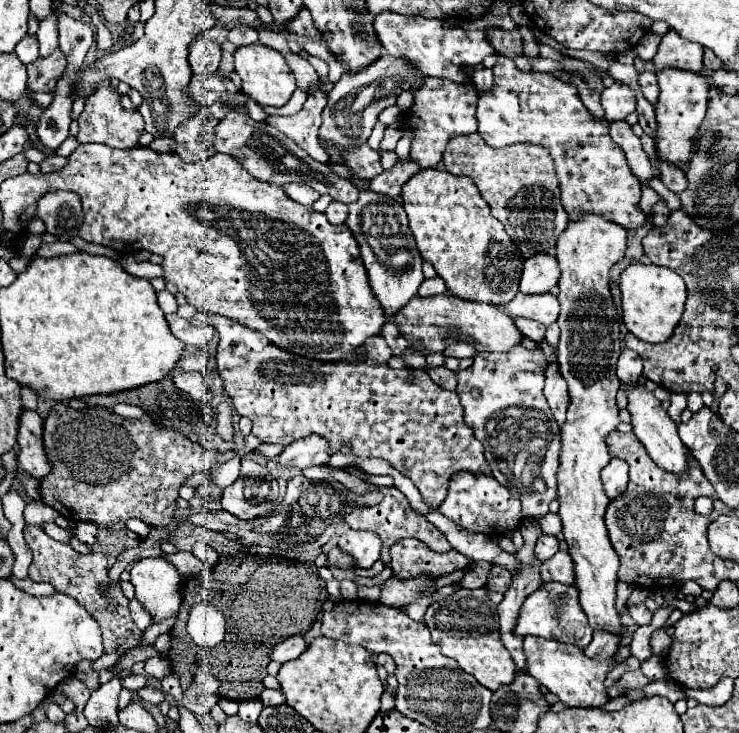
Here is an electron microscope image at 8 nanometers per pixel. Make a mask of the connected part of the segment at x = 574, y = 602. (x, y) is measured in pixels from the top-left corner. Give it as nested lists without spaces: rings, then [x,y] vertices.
[[[542,583],[534,593],[530,593],[516,619],[514,635],[536,635],[544,639],[554,639],[562,643],[574,643],[578,647],[586,647],[592,639],[592,627],[586,619],[586,613],[582,611],[578,603],[578,587],[576,585],[564,585],[564,583]]]

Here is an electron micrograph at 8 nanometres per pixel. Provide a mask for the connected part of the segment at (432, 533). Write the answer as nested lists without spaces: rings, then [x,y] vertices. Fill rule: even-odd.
[[[376,487],[378,491],[384,491],[384,499],[378,503],[378,505],[374,505],[374,507],[362,507],[362,509],[354,509],[350,515],[346,515],[344,519],[348,521],[348,525],[352,527],[352,529],[370,529],[370,531],[376,531],[378,535],[380,535],[380,539],[382,539],[382,561],[388,565],[390,563],[390,547],[398,541],[398,539],[406,539],[406,537],[414,537],[414,539],[418,539],[418,541],[422,541],[424,545],[428,545],[432,551],[436,551],[436,553],[446,553],[446,551],[450,551],[452,547],[450,547],[450,543],[448,543],[448,539],[446,539],[446,535],[438,529],[438,527],[434,527],[432,523],[428,523],[420,513],[416,513],[412,507],[410,507],[410,503],[408,503],[408,499],[406,499],[406,495],[400,491],[400,489],[396,489],[396,487]]]

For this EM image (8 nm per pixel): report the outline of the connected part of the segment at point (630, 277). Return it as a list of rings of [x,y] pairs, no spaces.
[[[654,263],[630,265],[620,275],[620,291],[622,291],[622,319],[630,333],[648,343],[662,343],[672,335],[674,327],[682,317],[686,301],[684,279],[676,271]]]

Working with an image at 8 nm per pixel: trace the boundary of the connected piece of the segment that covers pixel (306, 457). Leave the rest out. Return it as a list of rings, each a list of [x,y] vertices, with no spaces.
[[[310,435],[286,445],[278,457],[278,463],[286,469],[306,469],[312,465],[324,465],[328,457],[330,453],[326,447],[326,439]]]

